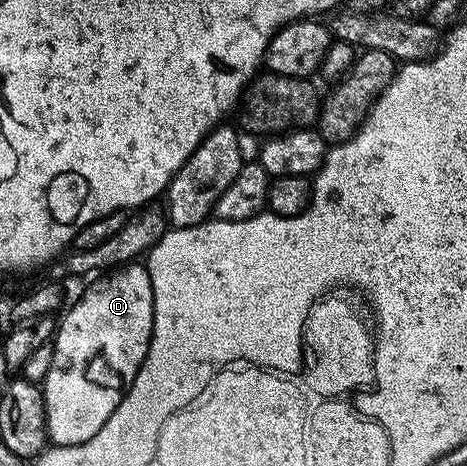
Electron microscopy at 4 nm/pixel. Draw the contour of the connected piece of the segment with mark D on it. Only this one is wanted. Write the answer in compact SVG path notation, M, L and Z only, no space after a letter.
M144 262L127 263L110 270L104 277L94 279L97 280L74 301L73 308L60 316L55 338L52 340L51 369L47 369L43 390L48 442L58 447L79 445L95 437L95 433L103 429L107 417L115 413L119 401L125 396L125 390L135 377L139 365L143 365L143 357L147 357L147 349L153 336L151 277Z

